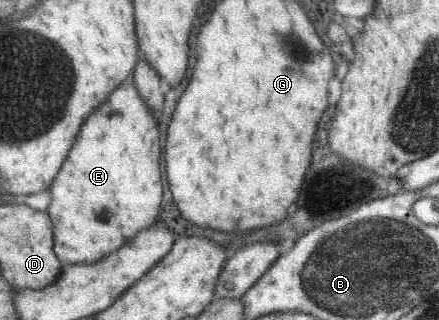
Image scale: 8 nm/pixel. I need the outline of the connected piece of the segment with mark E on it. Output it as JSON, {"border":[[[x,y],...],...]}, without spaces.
{"border":[[[133,74],[86,120],[70,156],[50,188],[52,203],[48,212],[54,223],[54,248],[64,266],[95,265],[158,222],[163,204],[160,131],[163,122],[163,118],[155,119],[153,110],[141,98]]]}

